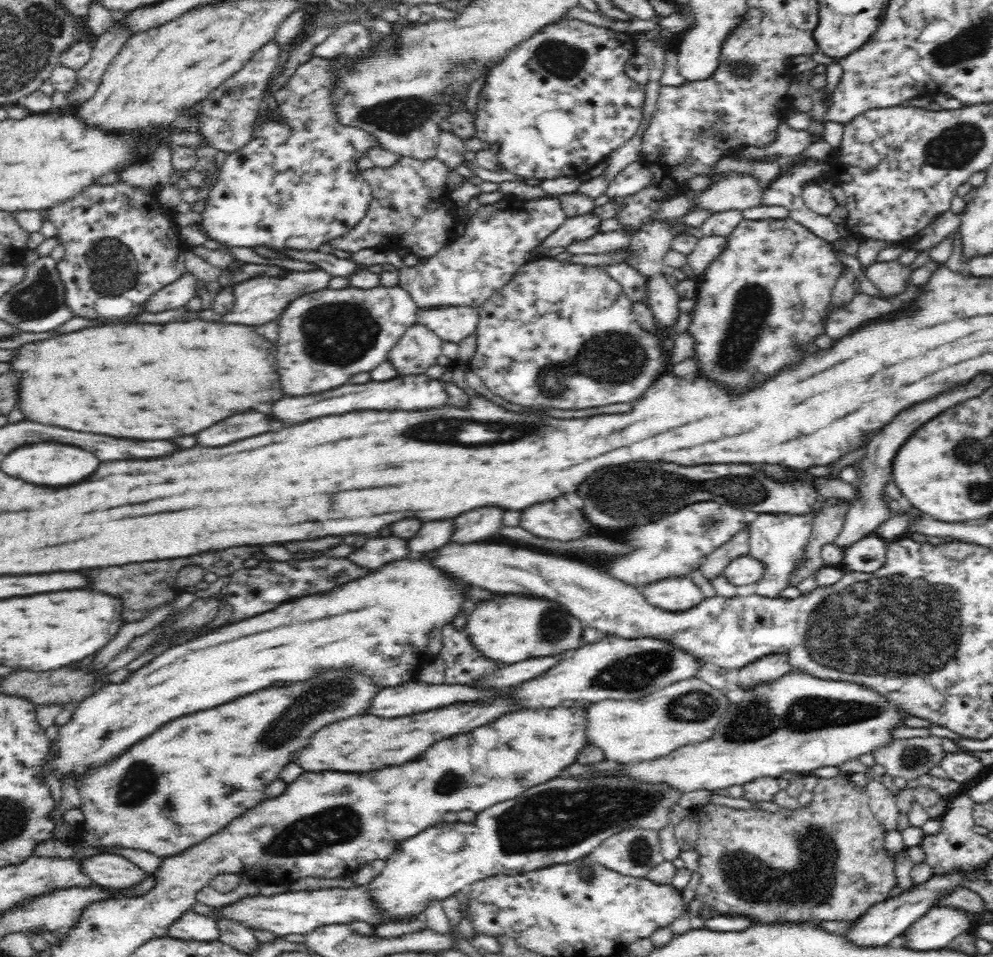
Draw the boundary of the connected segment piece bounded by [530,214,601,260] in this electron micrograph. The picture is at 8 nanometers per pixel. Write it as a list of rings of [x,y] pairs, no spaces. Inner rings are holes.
[[[591,214],[567,217],[564,224],[556,232],[546,236],[538,246],[533,248],[531,252],[533,256],[530,260],[546,257],[548,252],[554,250],[554,248],[564,248],[574,244],[576,241],[580,242],[580,240],[586,240],[595,236],[598,233],[597,226],[600,221],[599,218]]]

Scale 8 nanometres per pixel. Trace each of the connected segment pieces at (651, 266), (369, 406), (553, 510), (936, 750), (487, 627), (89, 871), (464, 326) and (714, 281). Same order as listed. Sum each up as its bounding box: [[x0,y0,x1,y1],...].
[[624,207,714,279],[274,375,450,424],[520,496,594,542],[872,736,947,780],[464,594,583,664],[80,852,148,889],[418,306,479,342],[686,217,843,396]]

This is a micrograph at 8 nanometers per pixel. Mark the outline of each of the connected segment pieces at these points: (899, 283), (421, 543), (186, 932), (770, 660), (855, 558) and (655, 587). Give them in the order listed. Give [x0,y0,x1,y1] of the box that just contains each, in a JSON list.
[[864,261,912,295],[410,518,456,552],[166,911,219,941],[737,654,794,687],[843,535,889,572],[641,577,705,613]]

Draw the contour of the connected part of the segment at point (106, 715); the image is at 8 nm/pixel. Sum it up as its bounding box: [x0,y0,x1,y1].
[41,560,464,785]

